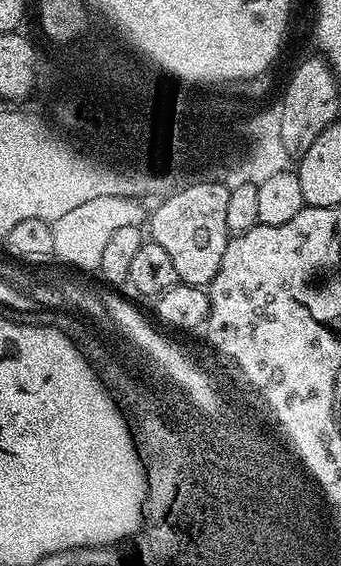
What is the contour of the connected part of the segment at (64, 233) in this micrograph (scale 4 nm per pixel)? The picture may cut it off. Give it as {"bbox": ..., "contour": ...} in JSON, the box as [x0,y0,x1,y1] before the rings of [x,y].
{"bbox":[52,195,144,270],"contour":[[[107,195],[104,199],[91,199],[88,203],[80,203],[80,207],[72,207],[72,211],[60,215],[60,219],[52,222],[54,257],[59,262],[78,270],[97,270],[100,259],[104,255],[104,247],[111,235],[120,227],[143,224],[144,213],[142,217],[142,209],[138,205],[141,204],[129,195],[125,197]]]}

